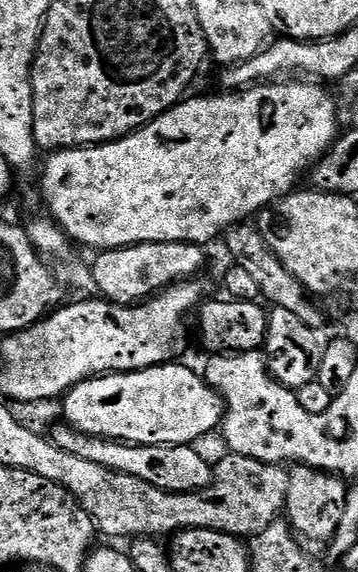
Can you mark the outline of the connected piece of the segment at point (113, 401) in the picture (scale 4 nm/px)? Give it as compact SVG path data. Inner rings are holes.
M177 361L166 362L143 370L130 370L126 374L99 374L76 384L61 399L66 413L65 421L80 432L97 438L115 438L118 442L133 442L136 446L189 446L197 438L219 429L226 417L226 399L190 366L178 366Z

